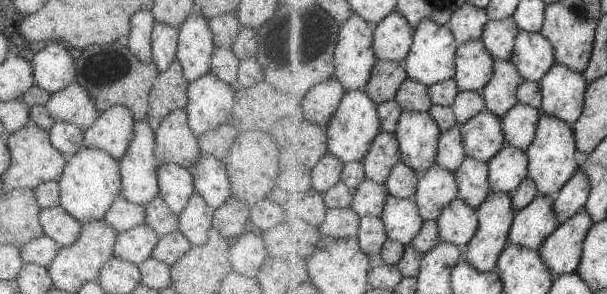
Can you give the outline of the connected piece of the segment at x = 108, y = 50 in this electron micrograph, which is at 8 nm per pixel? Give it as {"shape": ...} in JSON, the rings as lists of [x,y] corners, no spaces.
{"shape":[[[111,42],[82,49],[81,54],[75,60],[74,68],[74,81],[87,91],[98,113],[118,104],[123,105],[131,113],[134,123],[144,119],[147,113],[147,97],[152,81],[158,74],[152,61],[144,64],[127,49],[126,45]]]}

